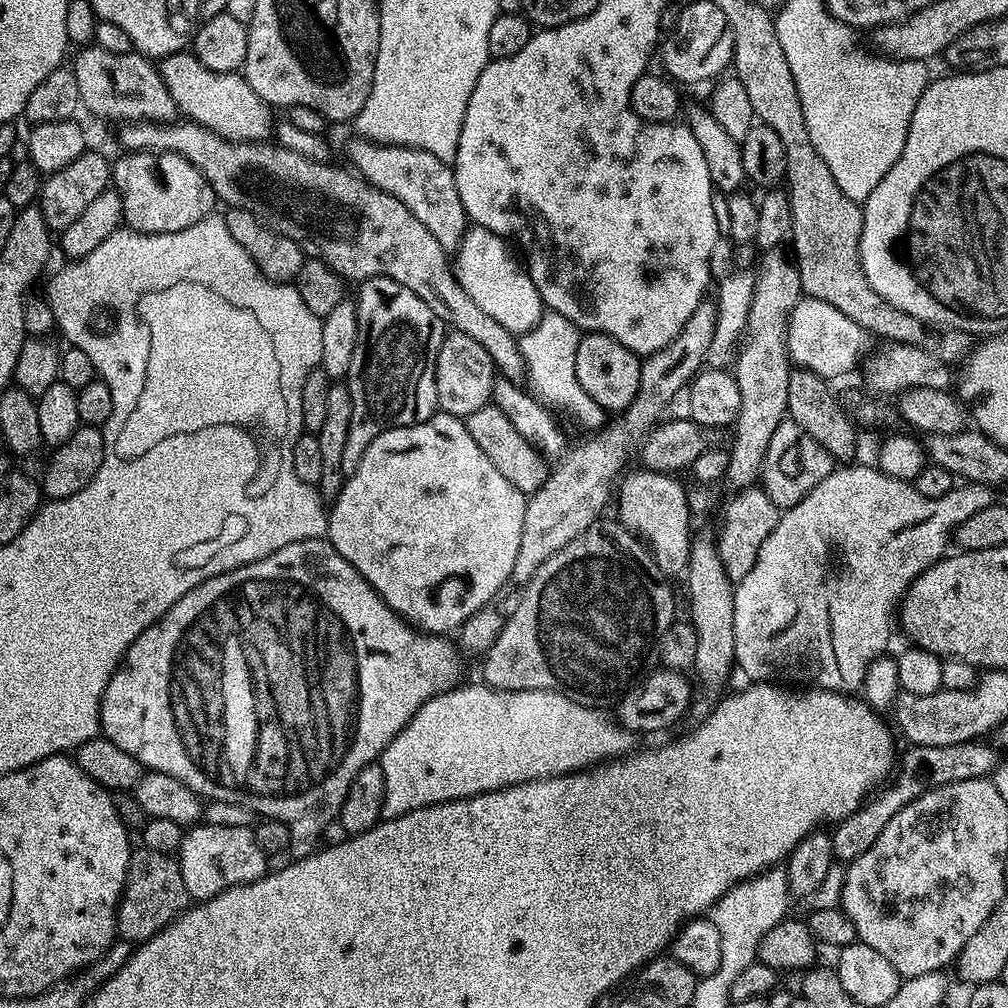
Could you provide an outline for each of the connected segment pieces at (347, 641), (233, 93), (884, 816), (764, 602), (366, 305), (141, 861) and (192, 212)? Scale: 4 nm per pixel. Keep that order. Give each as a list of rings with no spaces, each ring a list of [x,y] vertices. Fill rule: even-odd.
[[[327,539],[294,542],[290,546],[282,546],[282,550],[274,550],[274,554],[270,554],[258,562],[250,562],[246,566],[235,568],[226,574],[218,574],[214,578],[194,586],[194,590],[190,590],[190,594],[178,598],[178,602],[174,602],[174,606],[170,606],[170,610],[166,610],[166,614],[162,619],[154,622],[142,634],[138,634],[135,642],[128,647],[123,664],[112,675],[106,690],[102,694],[100,731],[106,739],[114,742],[114,746],[122,746],[122,750],[126,750],[126,754],[134,754],[134,758],[138,758],[138,762],[144,765],[145,769],[161,772],[162,774],[170,774],[170,778],[178,778],[178,782],[190,786],[190,790],[194,790],[197,796],[201,798],[234,802],[235,804],[251,808],[253,813],[259,814],[261,817],[281,820],[290,830],[292,838],[292,846],[288,852],[289,857],[291,859],[308,857],[314,850],[312,840],[316,840],[320,836],[320,824],[326,823],[328,816],[332,816],[332,818],[339,817],[342,802],[350,790],[350,782],[354,782],[354,774],[358,774],[358,770],[362,770],[362,766],[379,761],[380,756],[384,752],[384,747],[408,725],[410,718],[414,718],[414,714],[424,703],[438,694],[450,691],[461,683],[460,675],[464,672],[463,666],[460,665],[461,653],[458,651],[457,645],[453,641],[452,645],[448,640],[451,639],[447,635],[429,634],[421,631],[419,628],[409,624],[403,616],[400,616],[394,610],[390,610],[390,606],[386,606],[386,602],[370,586],[370,582],[366,582],[366,578],[362,578],[362,574],[358,574],[358,570],[354,570],[354,566],[350,566],[350,562],[346,562],[346,558],[342,558],[342,554],[338,554],[338,550],[334,550],[334,546],[328,543]]]
[[[191,51],[175,52],[163,57],[158,67],[166,90],[174,98],[177,109],[184,112],[189,121],[201,124],[214,134],[227,140],[241,140],[247,144],[264,142],[273,135],[273,109],[244,81],[240,72],[215,72],[206,66]]]
[[[984,738],[958,742],[950,746],[912,746],[909,752],[899,757],[894,765],[894,775],[883,786],[877,787],[863,804],[858,806],[831,829],[832,855],[837,861],[851,862],[862,858],[870,846],[874,846],[878,834],[886,827],[886,822],[902,810],[914,798],[918,798],[931,788],[946,786],[950,782],[966,782],[967,780],[983,780],[995,773],[998,755],[987,744]]]
[[[856,466],[837,467],[826,478],[822,478],[822,482],[818,482],[818,486],[814,486],[814,490],[810,490],[810,494],[806,494],[806,498],[802,498],[802,502],[798,502],[781,515],[770,538],[766,538],[766,542],[762,542],[762,550],[758,550],[758,558],[754,562],[750,574],[746,574],[746,578],[742,578],[735,585],[734,654],[736,658],[734,664],[739,671],[741,668],[749,676],[747,678],[749,681],[791,682],[796,686],[815,685],[815,687],[825,688],[831,692],[855,693],[866,678],[867,668],[870,664],[889,651],[888,639],[892,636],[892,624],[894,628],[898,620],[900,602],[908,593],[908,587],[931,564],[936,563],[945,555],[944,547],[950,544],[950,537],[955,533],[956,527],[962,522],[966,522],[966,518],[970,518],[970,514],[978,514],[978,510],[994,503],[993,489],[987,484],[964,482],[959,486],[953,486],[949,492],[942,494],[942,498],[925,498],[923,494],[918,494],[915,483],[890,478],[875,466],[852,467]]]
[[[385,276],[361,280],[357,288],[360,289],[354,293],[354,299],[358,314],[358,342],[354,346],[354,358],[346,377],[350,403],[354,406],[350,413],[350,434],[346,434],[346,447],[342,449],[340,471],[344,474],[355,470],[366,446],[370,446],[378,434],[391,428],[421,424],[437,415],[436,359],[446,335],[446,326],[438,314],[434,314],[434,310],[430,310],[430,306],[426,306],[426,302],[422,302],[414,290],[406,290],[406,286]]]
[[[137,847],[130,858],[124,892],[120,895],[120,904],[116,908],[116,931],[119,939],[128,941],[132,946],[141,945],[154,938],[154,934],[161,932],[189,904],[190,897],[186,882],[182,882],[179,859],[167,852]]]
[[[124,152],[121,160],[111,165],[110,180],[114,191],[122,198],[124,224],[134,232],[146,234],[170,234],[178,230],[186,230],[186,226],[194,226],[194,222],[202,222],[202,218],[213,215],[218,201],[210,182],[186,158],[177,152]]]

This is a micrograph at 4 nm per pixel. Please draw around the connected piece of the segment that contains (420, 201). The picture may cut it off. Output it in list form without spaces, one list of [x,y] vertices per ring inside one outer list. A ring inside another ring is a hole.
[[[352,138],[345,146],[348,155],[347,163],[369,184],[378,190],[398,198],[434,238],[438,238],[445,250],[455,250],[460,245],[460,239],[470,227],[466,210],[462,206],[462,198],[458,198],[455,171],[446,162],[434,158],[426,150],[407,148],[397,144],[375,144],[372,140]]]

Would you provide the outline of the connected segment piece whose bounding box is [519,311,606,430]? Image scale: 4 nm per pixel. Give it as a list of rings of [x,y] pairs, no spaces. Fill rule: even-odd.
[[[545,311],[540,321],[528,332],[519,337],[520,353],[524,359],[526,384],[532,395],[551,406],[553,409],[565,408],[584,428],[599,430],[606,423],[606,413],[582,385],[578,382],[578,374],[574,370],[574,361],[578,355],[578,342],[582,332],[570,322],[570,318],[562,318],[562,314]]]

